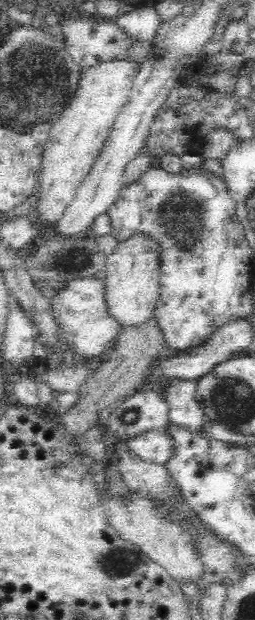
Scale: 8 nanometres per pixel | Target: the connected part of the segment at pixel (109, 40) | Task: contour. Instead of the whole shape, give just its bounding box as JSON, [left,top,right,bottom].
[58,17,156,68]

